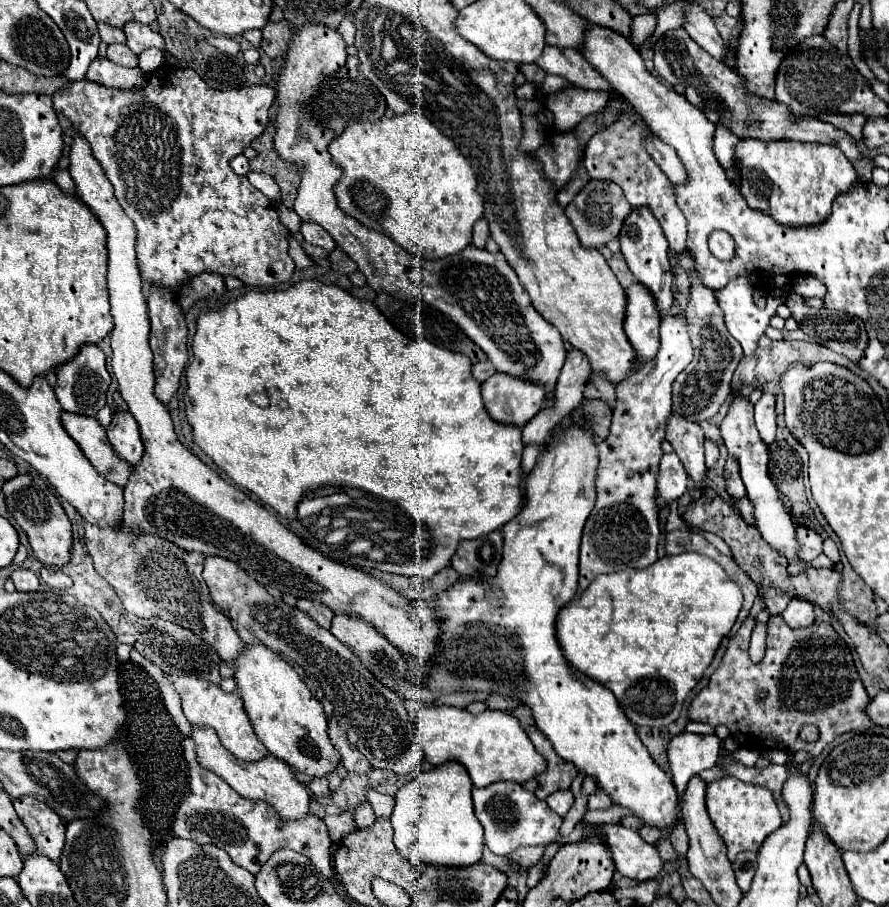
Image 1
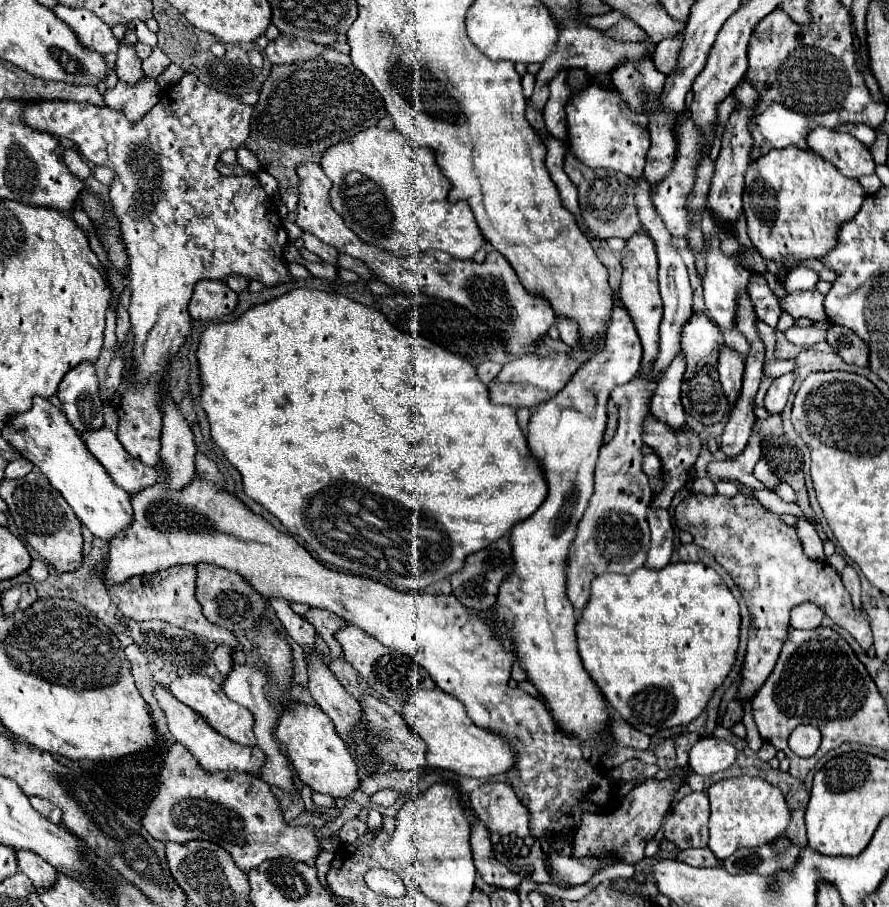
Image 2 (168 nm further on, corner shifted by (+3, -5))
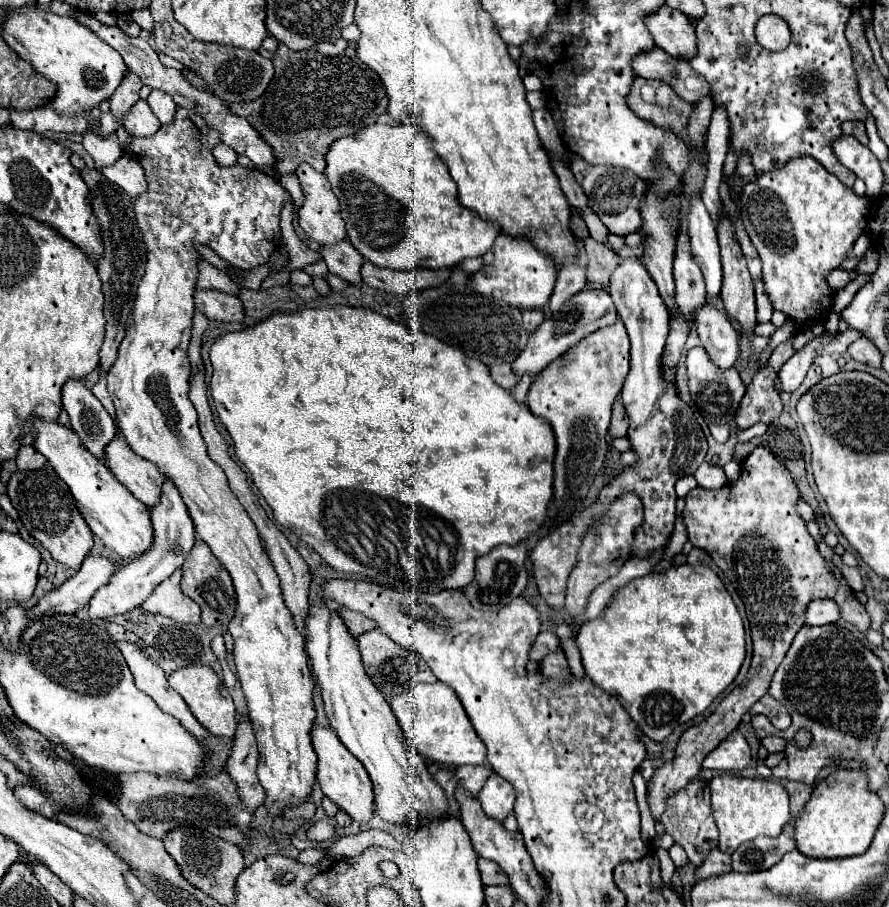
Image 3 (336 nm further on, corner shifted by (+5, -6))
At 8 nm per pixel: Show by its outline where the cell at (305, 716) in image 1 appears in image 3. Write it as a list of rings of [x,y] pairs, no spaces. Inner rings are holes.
[[[315,726],[311,730],[313,748],[317,754],[317,784],[323,790],[323,794],[333,800],[343,812],[347,812],[351,818],[359,822],[367,822],[373,814],[373,790],[371,780],[367,772],[363,770],[363,764],[341,744],[337,734],[331,728]]]

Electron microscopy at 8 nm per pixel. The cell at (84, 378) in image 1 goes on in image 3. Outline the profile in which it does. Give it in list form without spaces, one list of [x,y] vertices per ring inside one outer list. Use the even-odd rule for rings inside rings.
[[[73,378],[63,386],[63,408],[83,446],[91,454],[103,458],[105,444],[117,432],[115,422],[83,380]]]

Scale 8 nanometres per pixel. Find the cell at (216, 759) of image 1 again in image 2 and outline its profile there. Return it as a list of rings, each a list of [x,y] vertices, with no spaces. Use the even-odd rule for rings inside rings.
[[[153,683],[153,695],[155,695],[159,707],[165,711],[171,735],[195,755],[195,759],[199,761],[199,765],[205,771],[213,771],[213,773],[215,771],[243,771],[243,773],[257,775],[257,771],[261,769],[261,765],[265,761],[265,753],[259,747],[239,745],[239,743],[233,743],[233,741],[225,739],[223,735],[215,733],[197,711],[193,711],[191,707],[187,707],[179,699],[175,699],[171,695],[171,691],[167,687],[163,687],[161,683]]]

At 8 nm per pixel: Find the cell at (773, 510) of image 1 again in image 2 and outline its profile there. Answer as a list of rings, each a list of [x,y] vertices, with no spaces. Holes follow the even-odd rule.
[[[723,345],[723,351],[719,351],[719,367],[717,367],[717,371],[719,371],[721,385],[723,385],[731,405],[735,403],[735,399],[737,399],[737,395],[741,391],[743,369],[745,369],[743,357],[733,347]]]

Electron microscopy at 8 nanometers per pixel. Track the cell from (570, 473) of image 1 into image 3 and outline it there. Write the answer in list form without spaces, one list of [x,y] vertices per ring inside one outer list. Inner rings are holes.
[[[617,320],[609,328],[601,328],[601,332],[593,332],[593,336],[587,336],[577,344],[577,348],[571,348],[561,360],[555,360],[545,368],[541,376],[537,376],[531,384],[531,390],[527,394],[527,406],[535,416],[541,416],[549,422],[553,434],[555,434],[555,482],[553,482],[553,500],[551,500],[551,522],[555,526],[561,526],[563,522],[571,520],[573,514],[577,514],[589,494],[589,488],[595,480],[595,476],[603,470],[605,454],[609,450],[607,444],[607,428],[611,420],[611,406],[615,402],[615,396],[621,392],[623,380],[629,374],[629,336],[625,330],[625,324]]]

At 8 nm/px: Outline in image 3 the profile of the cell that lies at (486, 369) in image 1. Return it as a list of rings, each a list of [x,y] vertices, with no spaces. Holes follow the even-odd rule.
[[[495,364],[495,366],[489,366],[489,374],[505,390],[511,390],[517,384],[517,378],[513,378],[513,372],[511,372],[511,364]]]

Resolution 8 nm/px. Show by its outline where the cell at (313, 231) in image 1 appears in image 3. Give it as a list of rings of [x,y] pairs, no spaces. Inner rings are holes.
[[[343,240],[335,246],[321,246],[319,254],[323,256],[331,274],[337,274],[351,284],[361,282],[359,268],[363,264],[363,256],[347,240]]]

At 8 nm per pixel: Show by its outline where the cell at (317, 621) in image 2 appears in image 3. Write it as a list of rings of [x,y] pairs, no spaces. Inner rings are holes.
[[[341,608],[341,610],[339,610],[339,616],[343,618],[343,622],[345,622],[349,634],[355,636],[355,638],[361,636],[363,632],[375,628],[373,620],[369,620],[367,616],[361,616],[361,614],[357,614],[357,612],[349,612],[347,608]]]

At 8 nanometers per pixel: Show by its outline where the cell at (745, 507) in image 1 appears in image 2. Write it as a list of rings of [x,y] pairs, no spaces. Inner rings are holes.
[[[708,476],[695,478],[691,484],[691,491],[695,494],[703,493],[709,496],[717,494],[716,487]]]

